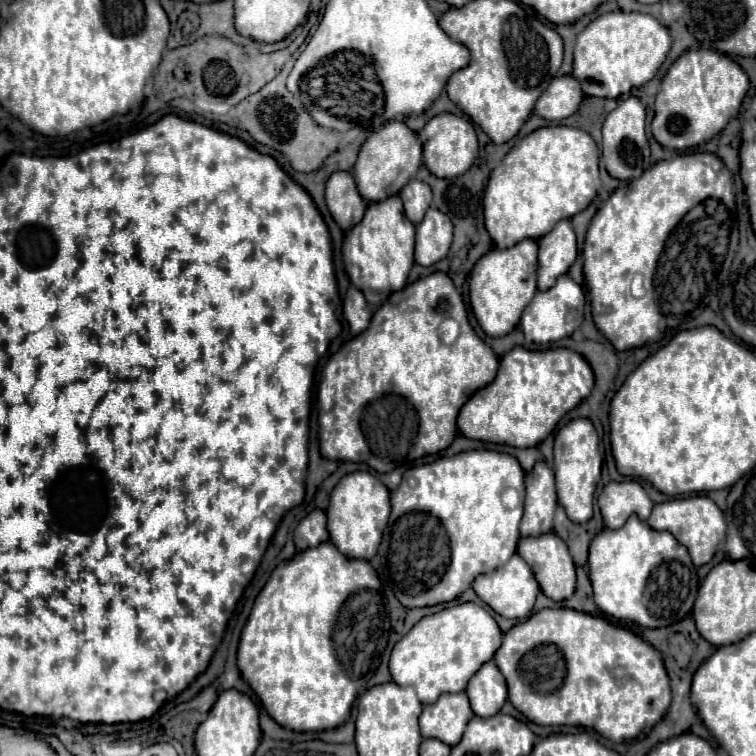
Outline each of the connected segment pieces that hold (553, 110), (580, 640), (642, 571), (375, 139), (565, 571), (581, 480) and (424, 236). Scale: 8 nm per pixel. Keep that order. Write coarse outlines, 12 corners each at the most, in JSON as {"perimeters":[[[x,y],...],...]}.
{"perimeters":[[[574,76],[554,78],[534,112],[564,120],[578,110],[584,92]],[[544,608],[494,660],[542,726],[624,742],[672,700],[652,644]],[[636,516],[590,542],[594,602],[662,628],[698,574],[670,532]],[[400,120],[372,132],[352,170],[364,200],[402,190],[422,144]],[[558,534],[524,536],[518,554],[542,592],[574,594],[574,562]],[[588,418],[554,440],[558,502],[572,522],[592,518],[602,456]],[[428,208],[416,226],[416,262],[442,260],[452,244],[452,222]]]}

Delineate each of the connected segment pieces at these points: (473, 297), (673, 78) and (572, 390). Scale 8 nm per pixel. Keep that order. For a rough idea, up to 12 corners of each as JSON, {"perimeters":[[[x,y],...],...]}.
{"perimeters":[[[538,244],[484,254],[470,306],[488,336],[512,332],[536,288]],[[686,50],[656,96],[652,134],[672,150],[720,134],[748,92],[716,50]],[[512,348],[466,438],[538,446],[592,390],[574,350]]]}

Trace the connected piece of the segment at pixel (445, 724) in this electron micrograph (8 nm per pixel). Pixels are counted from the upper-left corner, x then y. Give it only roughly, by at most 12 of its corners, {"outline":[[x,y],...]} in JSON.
{"outline":[[466,692],[442,694],[420,714],[424,738],[458,744],[474,716]]}

